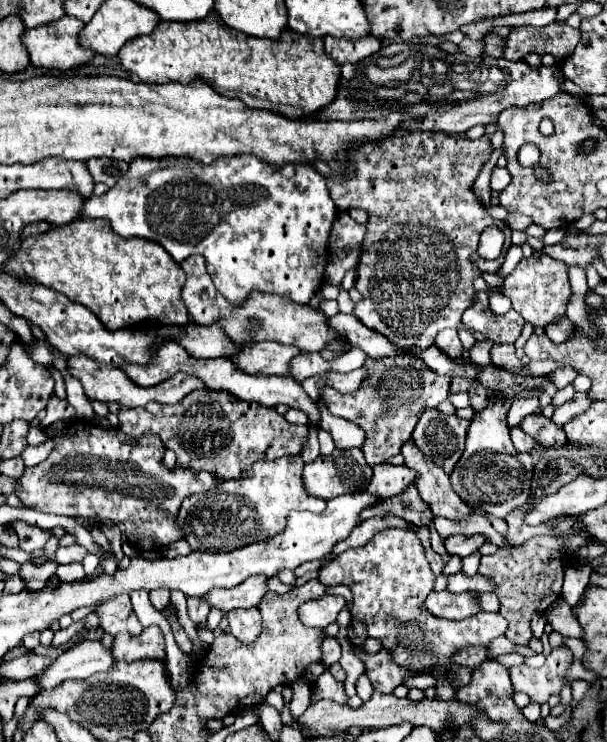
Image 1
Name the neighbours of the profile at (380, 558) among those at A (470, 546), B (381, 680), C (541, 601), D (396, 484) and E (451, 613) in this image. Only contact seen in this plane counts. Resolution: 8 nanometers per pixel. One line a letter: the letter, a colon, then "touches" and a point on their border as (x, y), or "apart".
A: apart
B: touches (398, 661)
C: touches (505, 620)
D: apart
E: touches (444, 618)

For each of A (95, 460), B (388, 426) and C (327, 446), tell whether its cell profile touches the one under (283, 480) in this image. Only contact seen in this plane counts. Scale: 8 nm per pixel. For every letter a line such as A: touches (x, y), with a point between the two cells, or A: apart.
A: touches (181, 505)
B: apart
C: apart

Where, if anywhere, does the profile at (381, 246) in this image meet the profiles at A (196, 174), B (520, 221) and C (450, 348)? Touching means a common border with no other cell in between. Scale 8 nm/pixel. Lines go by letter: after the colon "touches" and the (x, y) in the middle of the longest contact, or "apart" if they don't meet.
A: touches (330, 196)
B: touches (507, 225)
C: touches (442, 330)

